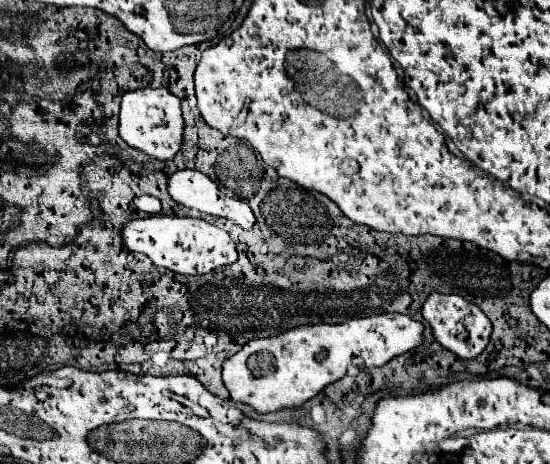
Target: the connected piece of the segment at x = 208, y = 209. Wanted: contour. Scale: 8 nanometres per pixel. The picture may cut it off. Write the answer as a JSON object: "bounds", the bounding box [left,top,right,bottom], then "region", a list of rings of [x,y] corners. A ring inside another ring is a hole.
{"bounds":[169,170,255,230],"region":[[[179,170],[169,178],[169,194],[177,204],[195,208],[199,212],[229,218],[245,230],[255,224],[255,214],[249,204],[239,198],[225,196],[217,184],[197,170]]]}

